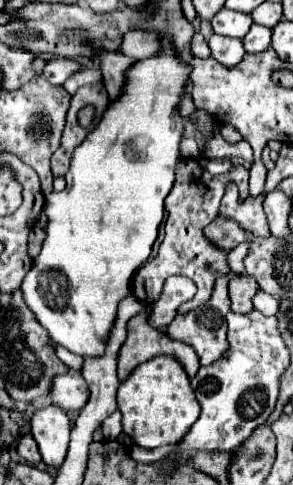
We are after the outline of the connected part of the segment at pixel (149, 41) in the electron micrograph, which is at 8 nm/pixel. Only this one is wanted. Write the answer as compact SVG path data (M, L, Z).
M145 30L127 32L123 38L123 46L121 46L121 54L137 58L137 60L157 56L161 50L163 50L161 34L159 32L145 32Z

